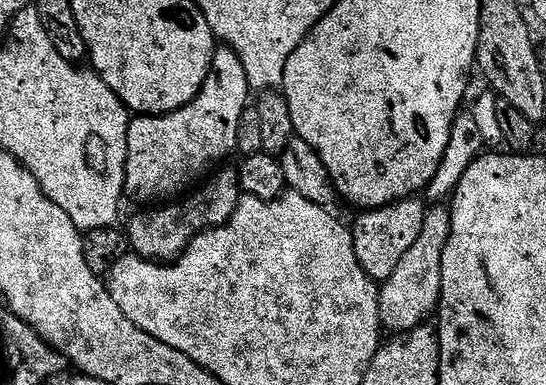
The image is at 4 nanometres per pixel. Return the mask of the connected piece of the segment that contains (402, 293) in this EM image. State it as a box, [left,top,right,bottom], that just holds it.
[379,204,452,332]

